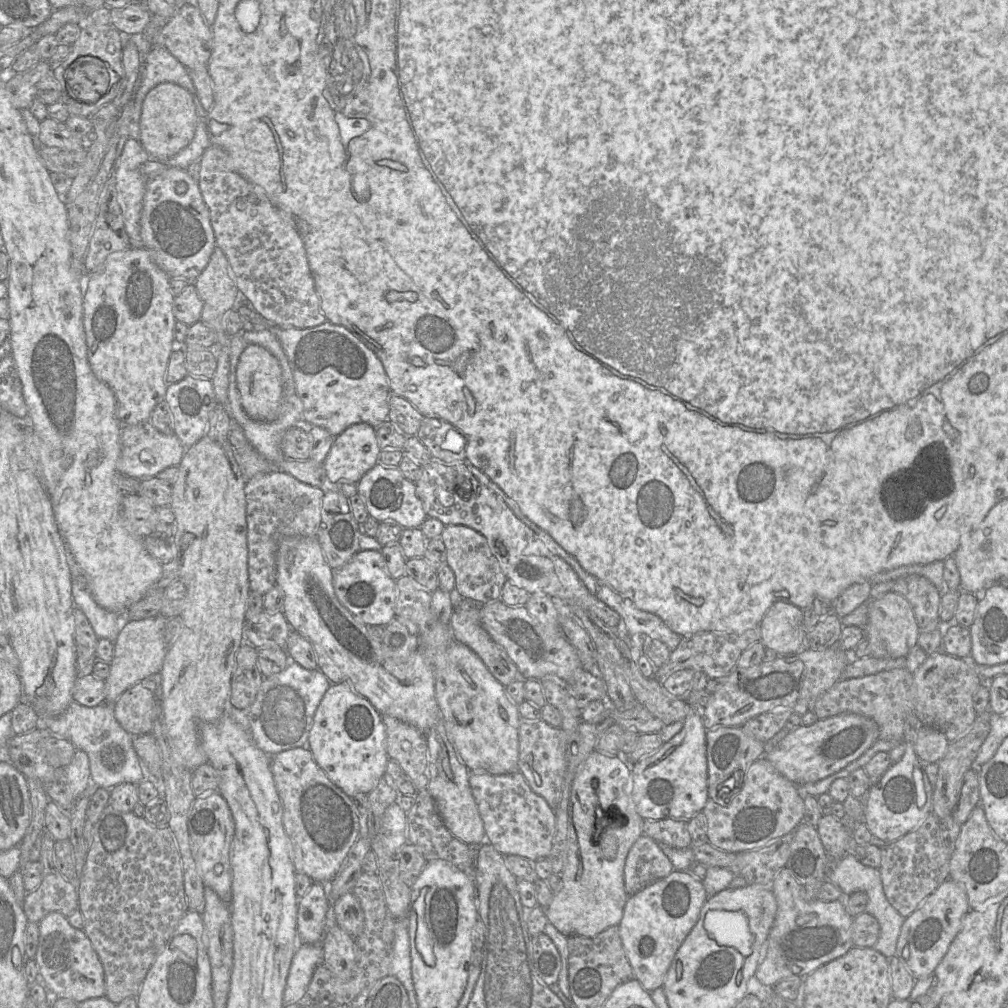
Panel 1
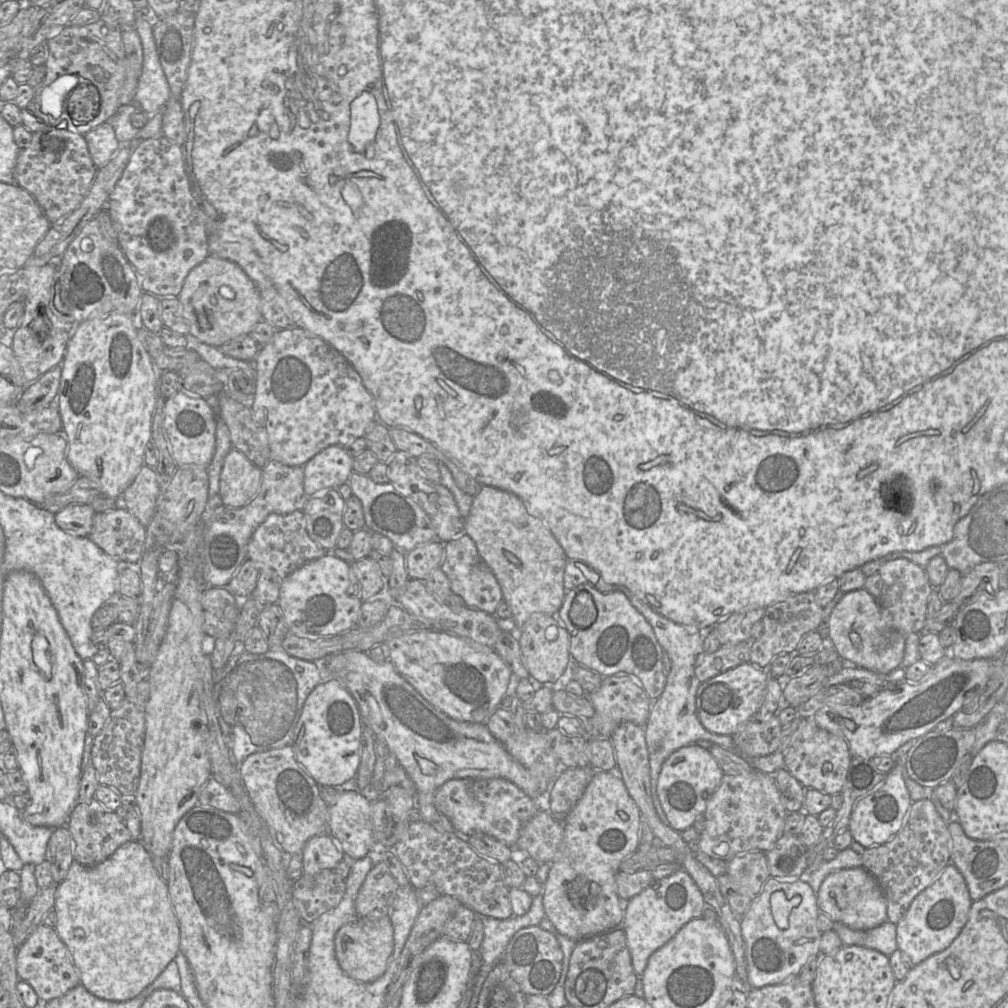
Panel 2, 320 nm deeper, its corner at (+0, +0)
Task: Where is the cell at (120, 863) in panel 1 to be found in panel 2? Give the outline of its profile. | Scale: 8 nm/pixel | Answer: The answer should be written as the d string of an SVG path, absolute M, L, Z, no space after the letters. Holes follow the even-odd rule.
M95 798L76 804L67 822L67 827L73 839L74 861L83 866L99 864L109 858L120 846L133 840L125 823L119 820L117 814L104 807Z

